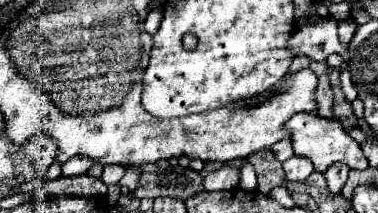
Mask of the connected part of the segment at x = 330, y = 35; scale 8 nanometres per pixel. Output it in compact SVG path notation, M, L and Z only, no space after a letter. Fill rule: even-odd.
M333 17L321 19L315 25L307 25L295 31L289 39L289 49L315 61L325 61L331 53L339 53L347 63L350 60L348 48L341 45L337 37L337 21Z

